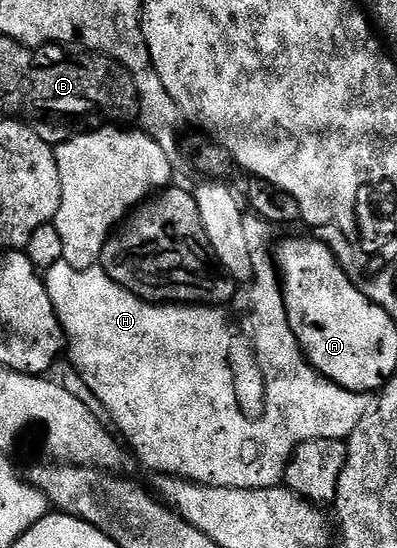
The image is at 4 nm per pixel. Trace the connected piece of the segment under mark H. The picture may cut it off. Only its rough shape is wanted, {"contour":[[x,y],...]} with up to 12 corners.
{"contour":[[263,218],[227,305],[43,280],[55,381],[139,465],[265,490],[370,398],[308,363]]}

